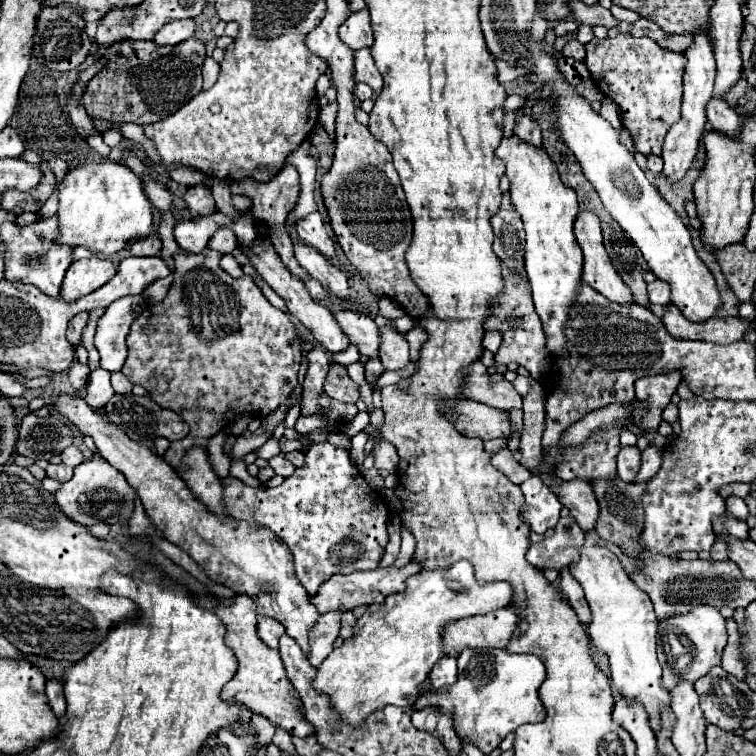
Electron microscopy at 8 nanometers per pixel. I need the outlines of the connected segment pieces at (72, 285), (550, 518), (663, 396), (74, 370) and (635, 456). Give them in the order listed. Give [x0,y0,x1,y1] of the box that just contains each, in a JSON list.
[[60,257,116,301],[520,475,562,533],[636,371,682,431],[68,363,90,391],[618,447,640,481]]

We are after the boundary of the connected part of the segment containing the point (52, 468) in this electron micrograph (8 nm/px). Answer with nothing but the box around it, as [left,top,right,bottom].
[46,463,72,481]

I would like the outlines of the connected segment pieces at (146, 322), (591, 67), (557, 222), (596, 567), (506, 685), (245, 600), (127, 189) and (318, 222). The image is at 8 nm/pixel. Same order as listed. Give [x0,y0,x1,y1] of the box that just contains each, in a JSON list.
[[122,249,302,467],[584,33,684,155],[496,135,584,357],[570,531,670,719],[414,647,546,753],[198,595,314,737],[58,161,154,255],[296,211,338,261]]

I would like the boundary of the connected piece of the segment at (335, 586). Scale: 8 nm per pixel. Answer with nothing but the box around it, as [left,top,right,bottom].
[310,561,422,613]

